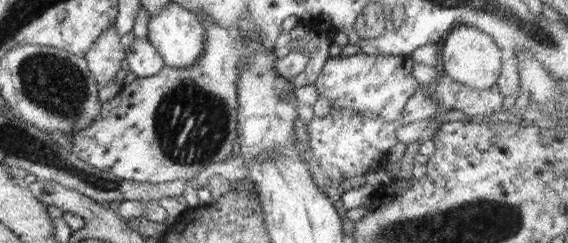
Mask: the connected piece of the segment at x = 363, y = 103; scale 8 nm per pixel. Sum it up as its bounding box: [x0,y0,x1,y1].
[314,50,420,122]

